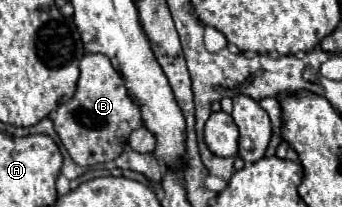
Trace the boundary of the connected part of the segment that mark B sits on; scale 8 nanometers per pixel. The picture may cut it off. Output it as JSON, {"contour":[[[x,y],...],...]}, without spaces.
{"contour":[[[85,54],[79,62],[79,70],[81,76],[75,96],[59,104],[51,120],[69,156],[79,166],[93,166],[115,160],[123,152],[129,134],[141,126],[141,114],[127,96],[121,74],[111,66],[105,54]]]}

